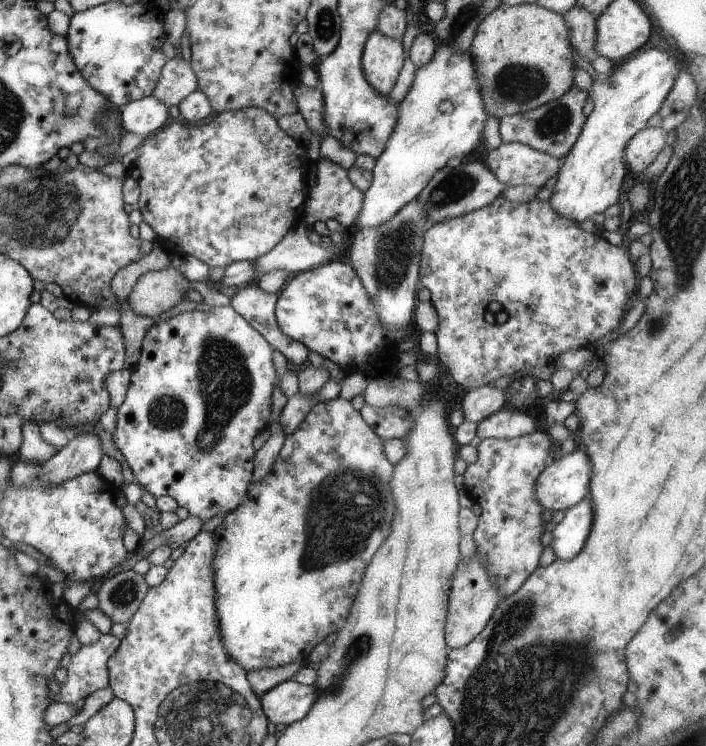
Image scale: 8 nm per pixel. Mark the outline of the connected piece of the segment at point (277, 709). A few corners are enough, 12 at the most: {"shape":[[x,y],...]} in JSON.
{"shape":[[289,679],[259,699],[268,722],[301,720],[316,698],[314,684]]}

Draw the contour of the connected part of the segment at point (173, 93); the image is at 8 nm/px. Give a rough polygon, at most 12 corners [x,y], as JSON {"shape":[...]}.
{"shape":[[167,59],[152,94],[168,108],[197,89],[190,63]]}

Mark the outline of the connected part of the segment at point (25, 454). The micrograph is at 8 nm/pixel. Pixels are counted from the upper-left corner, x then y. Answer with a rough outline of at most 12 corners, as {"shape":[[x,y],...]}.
{"shape":[[21,420],[21,442],[16,456],[42,463],[58,448],[39,435],[39,425]]}

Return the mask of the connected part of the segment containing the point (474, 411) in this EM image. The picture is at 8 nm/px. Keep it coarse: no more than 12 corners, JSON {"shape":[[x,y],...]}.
{"shape":[[487,384],[467,390],[460,410],[477,424],[501,409],[504,388]]}

